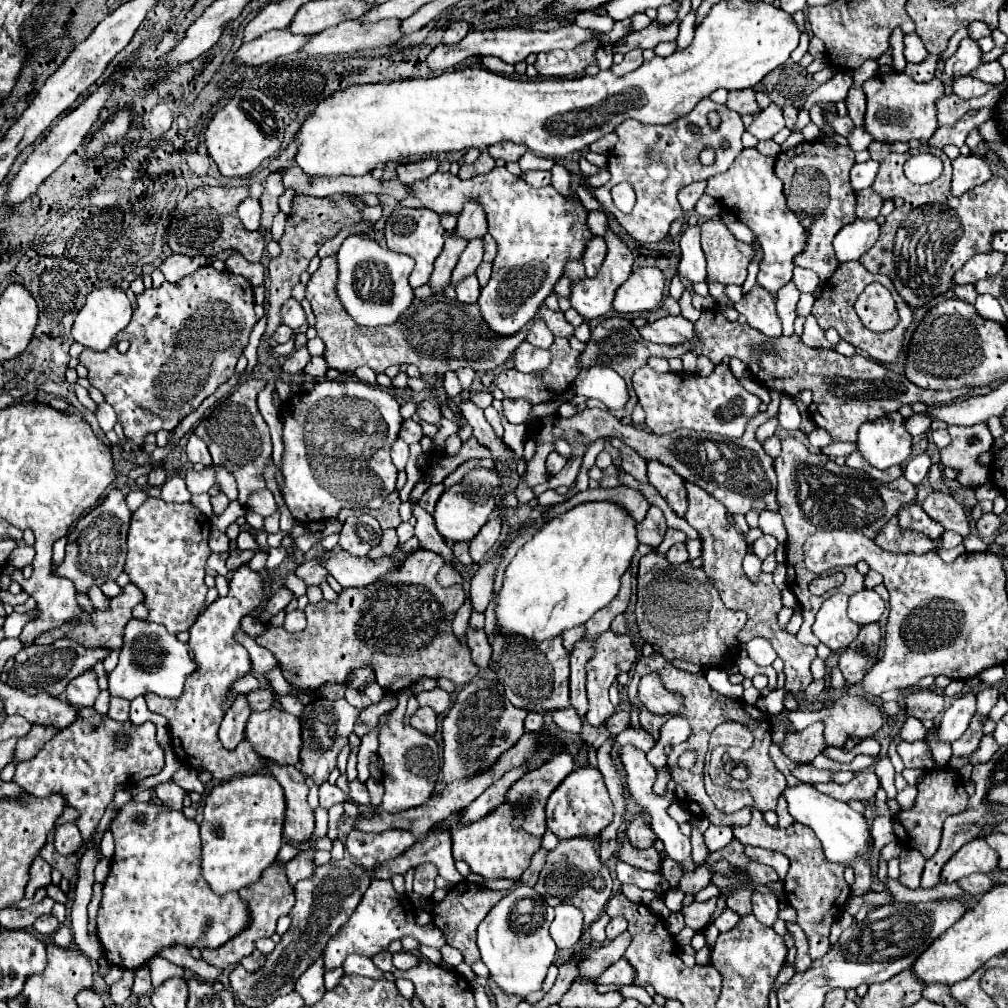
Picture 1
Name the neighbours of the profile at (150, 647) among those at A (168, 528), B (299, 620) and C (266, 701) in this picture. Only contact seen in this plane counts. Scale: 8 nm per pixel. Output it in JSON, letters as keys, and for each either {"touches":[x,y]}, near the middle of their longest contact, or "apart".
{"A":{"touches":[160,625]},"B":"apart","C":"apart"}

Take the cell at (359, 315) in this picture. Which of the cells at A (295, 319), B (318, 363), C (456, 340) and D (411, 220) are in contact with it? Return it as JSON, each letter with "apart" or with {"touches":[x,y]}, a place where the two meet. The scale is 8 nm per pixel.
{"A":"apart","B":"apart","C":{"touches":[349,315]},"D":{"touches":[411,258]}}

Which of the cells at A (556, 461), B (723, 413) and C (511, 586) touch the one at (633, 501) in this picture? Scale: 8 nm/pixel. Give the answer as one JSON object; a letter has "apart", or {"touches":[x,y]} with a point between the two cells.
{"A":"apart","B":"apart","C":{"touches":[598,500]}}

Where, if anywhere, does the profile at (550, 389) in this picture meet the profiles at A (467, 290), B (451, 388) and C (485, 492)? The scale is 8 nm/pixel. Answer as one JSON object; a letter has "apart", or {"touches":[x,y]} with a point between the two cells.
{"A":"apart","B":"apart","C":"apart"}

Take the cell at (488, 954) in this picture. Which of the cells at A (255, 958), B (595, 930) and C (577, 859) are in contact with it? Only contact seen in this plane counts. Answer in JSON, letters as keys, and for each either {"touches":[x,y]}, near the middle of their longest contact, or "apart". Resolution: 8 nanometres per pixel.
{"A":"apart","B":"apart","C":{"touches":[543,898]}}

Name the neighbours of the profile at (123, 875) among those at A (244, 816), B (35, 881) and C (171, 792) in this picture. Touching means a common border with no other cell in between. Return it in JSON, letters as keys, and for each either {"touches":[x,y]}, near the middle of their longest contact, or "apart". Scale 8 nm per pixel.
{"A":{"touches":[201,869]},"B":"apart","C":{"touches":[170,809]}}

